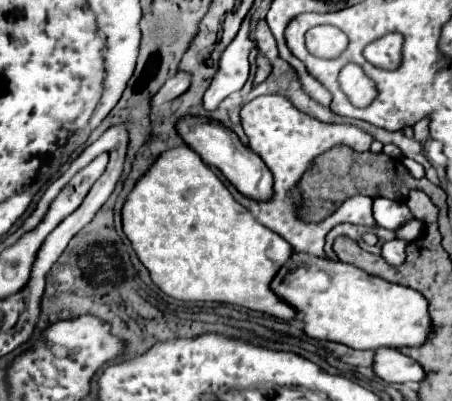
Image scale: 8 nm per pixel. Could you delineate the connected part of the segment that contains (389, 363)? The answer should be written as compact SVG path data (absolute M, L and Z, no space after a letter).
M380 348L374 354L374 372L390 384L402 384L402 382L416 382L420 384L426 380L424 370L414 358L402 354L400 350L392 348Z

